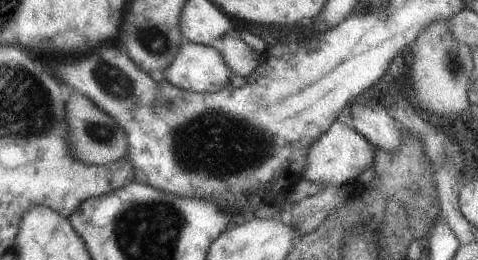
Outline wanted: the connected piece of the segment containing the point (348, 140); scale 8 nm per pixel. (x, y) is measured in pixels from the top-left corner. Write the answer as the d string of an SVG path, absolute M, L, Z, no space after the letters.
M345 117L337 119L309 149L306 164L300 170L308 181L323 185L345 186L372 166L376 149L364 136L351 128Z

